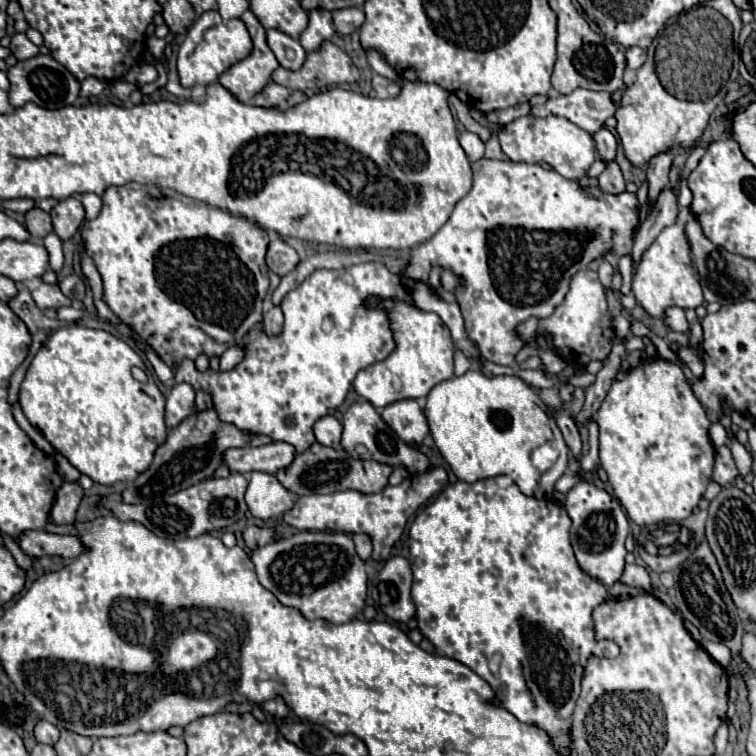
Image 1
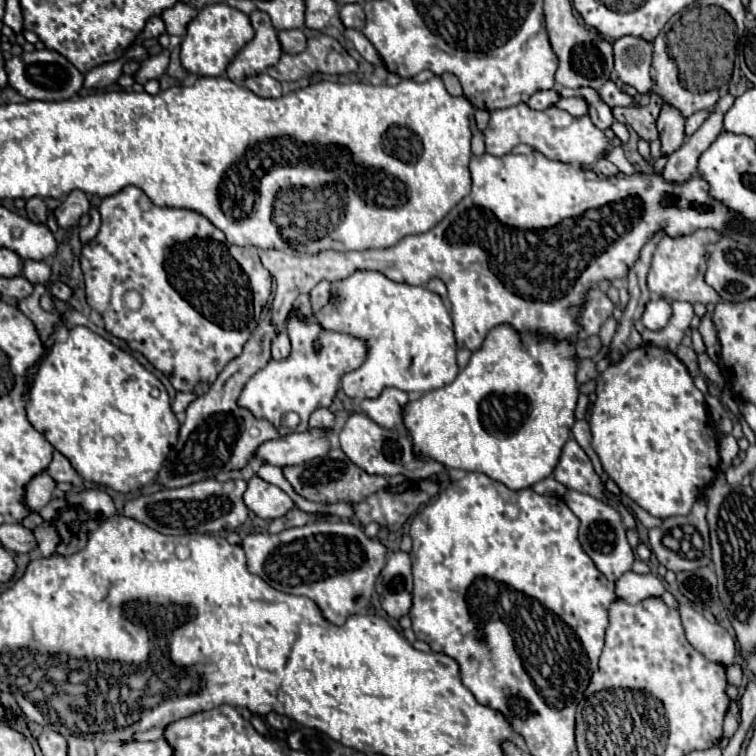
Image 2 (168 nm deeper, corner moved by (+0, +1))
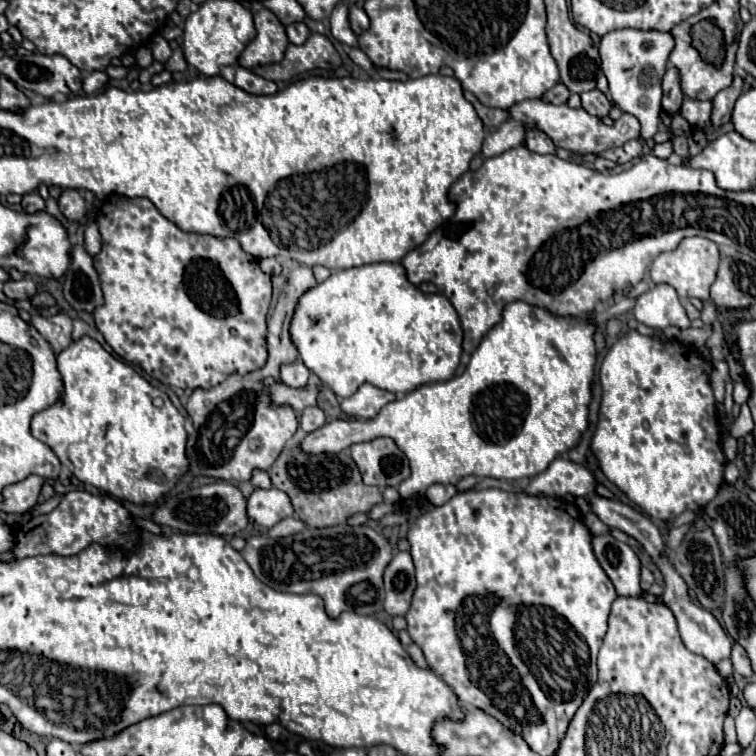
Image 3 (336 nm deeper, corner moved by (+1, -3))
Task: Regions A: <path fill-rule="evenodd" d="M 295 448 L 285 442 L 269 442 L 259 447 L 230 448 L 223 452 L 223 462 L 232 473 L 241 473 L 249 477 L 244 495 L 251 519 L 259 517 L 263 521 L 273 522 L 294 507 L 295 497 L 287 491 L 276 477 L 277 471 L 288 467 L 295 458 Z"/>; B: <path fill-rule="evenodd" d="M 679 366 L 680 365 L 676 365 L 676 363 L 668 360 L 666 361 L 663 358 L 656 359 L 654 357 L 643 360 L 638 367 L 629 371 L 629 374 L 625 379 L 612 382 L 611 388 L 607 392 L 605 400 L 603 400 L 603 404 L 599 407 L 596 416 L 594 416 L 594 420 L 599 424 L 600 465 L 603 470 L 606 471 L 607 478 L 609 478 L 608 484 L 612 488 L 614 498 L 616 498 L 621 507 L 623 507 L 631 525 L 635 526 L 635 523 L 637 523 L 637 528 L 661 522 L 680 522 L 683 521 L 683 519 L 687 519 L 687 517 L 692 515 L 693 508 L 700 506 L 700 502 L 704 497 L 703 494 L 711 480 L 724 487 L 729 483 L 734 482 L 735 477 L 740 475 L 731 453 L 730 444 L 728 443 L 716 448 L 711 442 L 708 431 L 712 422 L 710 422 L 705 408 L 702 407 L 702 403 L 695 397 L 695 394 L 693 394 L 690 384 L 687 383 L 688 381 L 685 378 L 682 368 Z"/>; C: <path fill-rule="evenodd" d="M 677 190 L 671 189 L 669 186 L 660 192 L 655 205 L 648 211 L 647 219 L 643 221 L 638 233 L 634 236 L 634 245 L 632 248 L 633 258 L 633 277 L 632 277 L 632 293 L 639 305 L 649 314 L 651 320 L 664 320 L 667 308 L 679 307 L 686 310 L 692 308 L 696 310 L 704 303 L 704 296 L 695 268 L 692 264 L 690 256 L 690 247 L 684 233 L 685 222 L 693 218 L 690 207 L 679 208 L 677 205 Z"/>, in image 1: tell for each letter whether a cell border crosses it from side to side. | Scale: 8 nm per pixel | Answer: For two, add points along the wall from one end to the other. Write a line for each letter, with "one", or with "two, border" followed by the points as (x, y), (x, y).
A: two, border (275, 474), (261, 470), (252, 470), (247, 475)
B: two, border (716, 448), (713, 455), (711, 479)
C: two, border (679, 208), (675, 222), (666, 226), (654, 238), (640, 255), (635, 266)

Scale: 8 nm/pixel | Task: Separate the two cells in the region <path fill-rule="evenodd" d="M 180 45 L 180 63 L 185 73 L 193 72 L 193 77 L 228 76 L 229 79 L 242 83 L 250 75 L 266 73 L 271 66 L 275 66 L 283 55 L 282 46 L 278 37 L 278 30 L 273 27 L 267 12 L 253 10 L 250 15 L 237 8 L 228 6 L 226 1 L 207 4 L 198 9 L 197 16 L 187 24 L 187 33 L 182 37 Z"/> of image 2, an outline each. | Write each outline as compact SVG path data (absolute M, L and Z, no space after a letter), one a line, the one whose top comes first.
M226 1L207 4L198 9L197 16L187 24L187 33L180 45L180 63L185 73L193 72L193 77L226 75L233 58L253 39L254 34L250 15L228 6Z
M253 10L250 22L255 32L253 39L233 58L226 71L226 76L237 83L250 75L266 73L283 55L278 30L273 27L269 14Z

